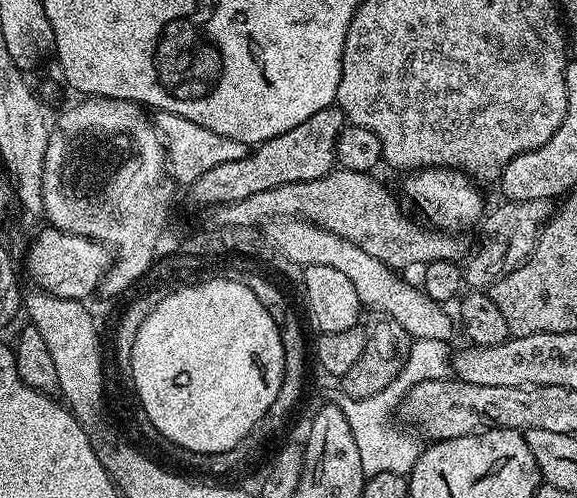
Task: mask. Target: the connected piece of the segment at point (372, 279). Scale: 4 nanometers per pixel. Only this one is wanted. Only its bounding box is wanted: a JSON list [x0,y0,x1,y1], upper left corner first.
[269,219,456,344]

